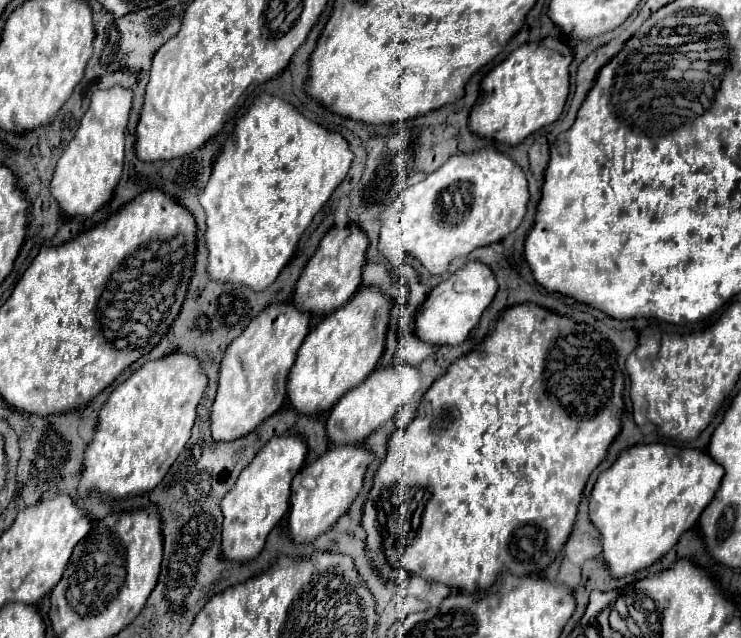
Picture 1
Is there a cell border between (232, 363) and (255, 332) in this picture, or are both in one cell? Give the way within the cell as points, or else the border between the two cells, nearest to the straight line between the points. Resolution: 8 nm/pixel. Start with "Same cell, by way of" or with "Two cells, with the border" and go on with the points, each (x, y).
Same cell, by way of (242, 346)

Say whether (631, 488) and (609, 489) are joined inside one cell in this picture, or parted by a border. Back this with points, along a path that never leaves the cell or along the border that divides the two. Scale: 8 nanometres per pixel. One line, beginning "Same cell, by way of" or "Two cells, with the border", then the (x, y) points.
Same cell, by way of (617, 502)

